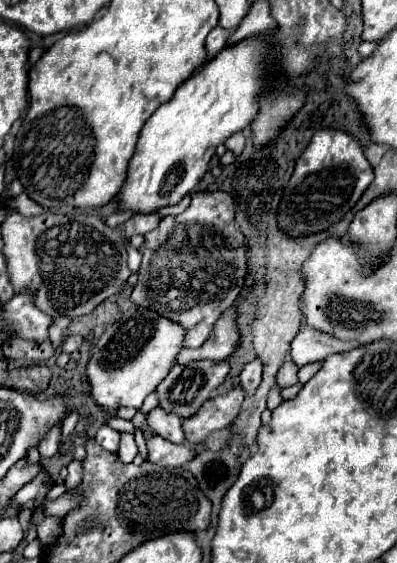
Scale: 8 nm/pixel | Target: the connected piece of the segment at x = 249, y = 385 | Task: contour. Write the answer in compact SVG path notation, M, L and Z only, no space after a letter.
M256 357L256 359L252 359L252 361L244 367L244 371L240 373L240 385L244 387L244 391L246 391L248 397L254 395L254 391L256 391L258 385L262 383L262 371L264 371L264 363Z

